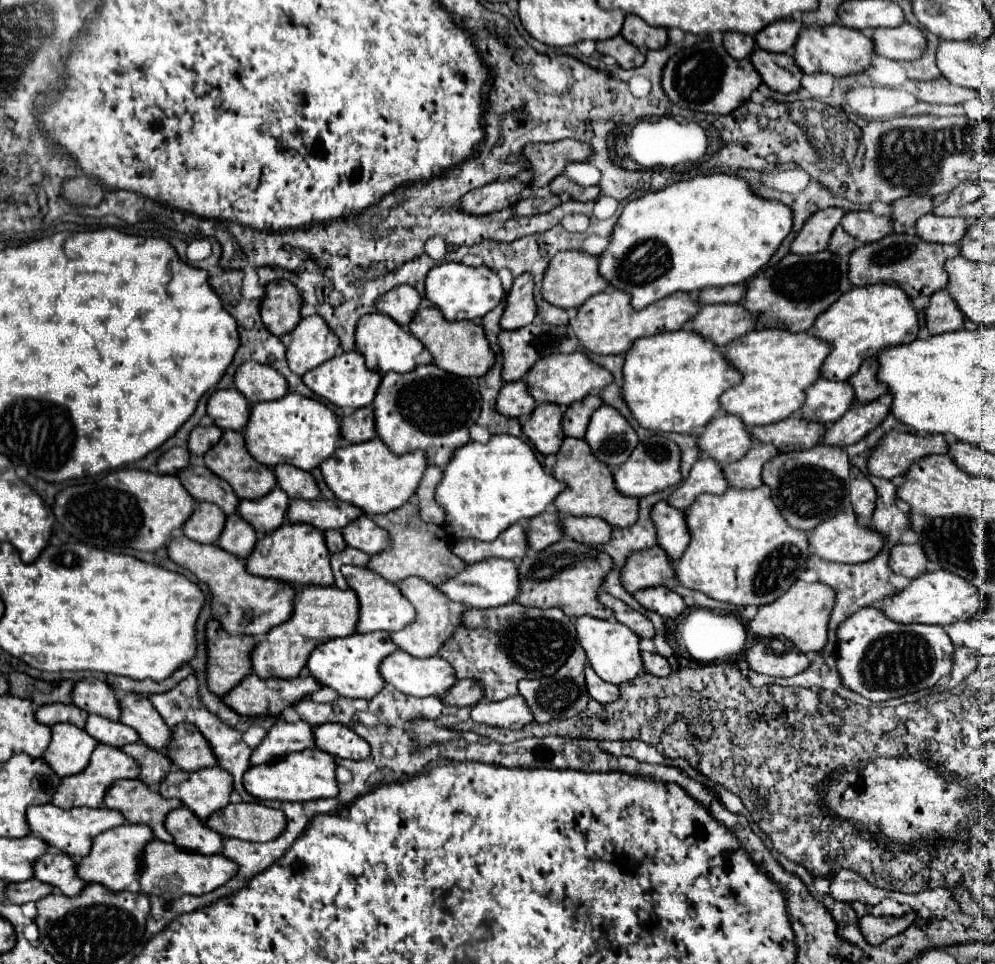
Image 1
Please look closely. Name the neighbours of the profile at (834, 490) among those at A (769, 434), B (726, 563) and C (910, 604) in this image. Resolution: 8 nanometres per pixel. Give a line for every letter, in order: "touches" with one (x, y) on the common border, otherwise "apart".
A: touches (801, 449)
B: touches (780, 511)
C: apart

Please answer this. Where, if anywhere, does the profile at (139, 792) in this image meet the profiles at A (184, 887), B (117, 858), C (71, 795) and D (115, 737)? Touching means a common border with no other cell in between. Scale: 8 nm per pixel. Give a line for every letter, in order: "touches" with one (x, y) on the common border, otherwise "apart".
A: touches (162, 840)
B: touches (142, 823)
C: touches (112, 783)
D: apart

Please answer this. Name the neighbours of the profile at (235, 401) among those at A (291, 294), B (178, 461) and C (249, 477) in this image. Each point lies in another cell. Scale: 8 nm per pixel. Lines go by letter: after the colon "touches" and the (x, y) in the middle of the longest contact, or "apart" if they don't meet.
A: apart
B: apart
C: touches (233, 430)

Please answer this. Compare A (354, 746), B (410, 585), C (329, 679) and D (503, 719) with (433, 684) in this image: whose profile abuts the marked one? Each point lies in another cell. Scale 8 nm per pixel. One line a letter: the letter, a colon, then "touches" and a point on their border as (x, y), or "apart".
A: apart
B: touches (415, 655)
C: touches (381, 663)
D: apart

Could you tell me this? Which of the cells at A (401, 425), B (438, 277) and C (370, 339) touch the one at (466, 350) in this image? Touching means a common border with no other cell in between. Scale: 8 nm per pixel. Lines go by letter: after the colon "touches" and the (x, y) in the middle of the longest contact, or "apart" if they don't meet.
A: touches (449, 372)
B: touches (454, 320)
C: touches (415, 337)

